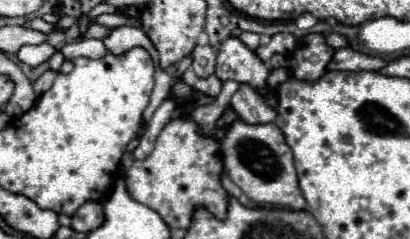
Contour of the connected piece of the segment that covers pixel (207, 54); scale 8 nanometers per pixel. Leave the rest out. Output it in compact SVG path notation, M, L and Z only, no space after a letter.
M197 45L191 53L193 57L193 71L199 79L205 79L209 75L215 73L215 59L217 59L217 53L211 45Z

